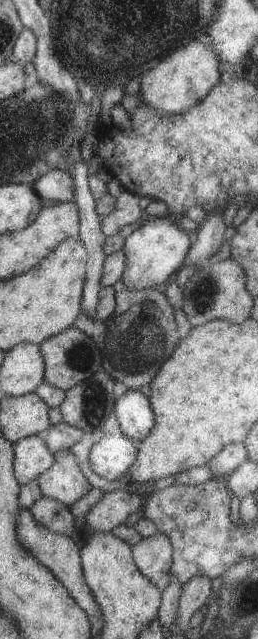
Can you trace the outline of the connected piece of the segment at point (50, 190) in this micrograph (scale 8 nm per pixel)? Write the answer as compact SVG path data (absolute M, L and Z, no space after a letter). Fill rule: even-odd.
M63 165L51 169L49 173L41 175L37 181L27 185L31 185L31 189L39 195L39 199L47 203L69 203L73 199L71 175L65 171Z

